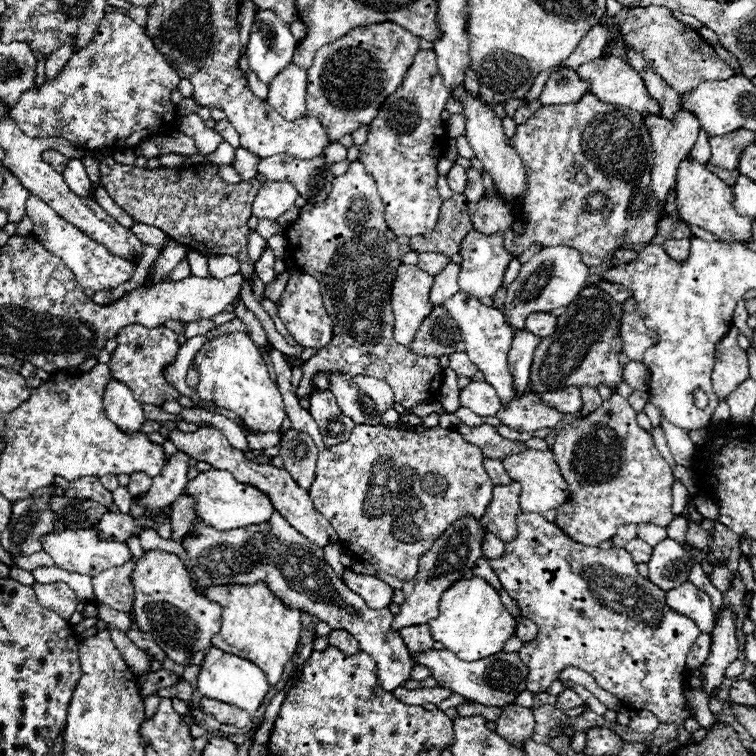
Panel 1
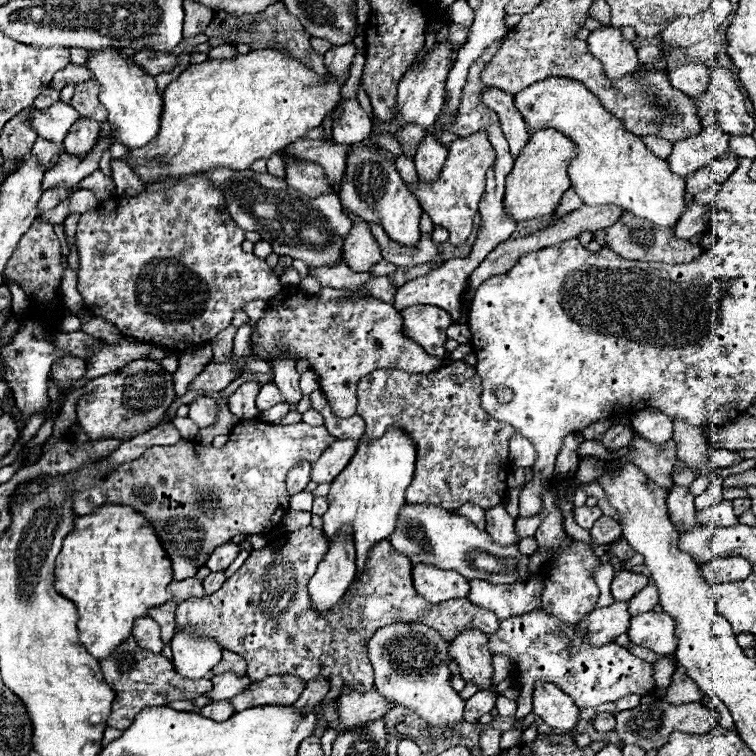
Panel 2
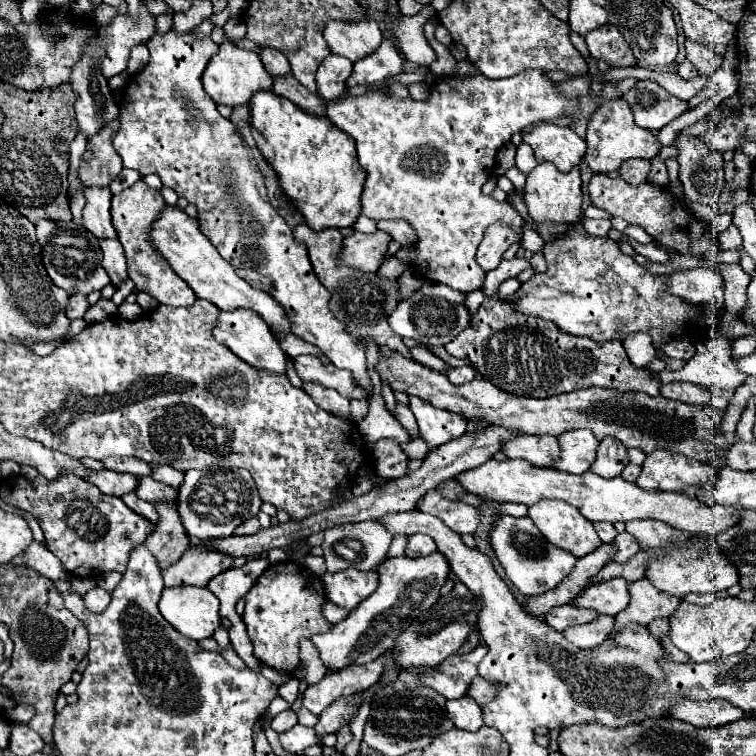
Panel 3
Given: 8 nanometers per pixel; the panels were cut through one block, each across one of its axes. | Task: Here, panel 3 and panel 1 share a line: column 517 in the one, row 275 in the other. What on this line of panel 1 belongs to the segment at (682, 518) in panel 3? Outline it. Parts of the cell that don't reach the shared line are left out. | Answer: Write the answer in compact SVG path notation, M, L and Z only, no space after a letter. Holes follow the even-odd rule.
M470 230L466 234L466 238L462 240L460 246L460 256L462 256L462 264L460 264L460 290L468 292L472 296L492 296L500 286L502 286L502 276L504 270L508 266L508 262L512 260L508 256L508 252L504 250L504 238L502 234L480 234L476 230Z

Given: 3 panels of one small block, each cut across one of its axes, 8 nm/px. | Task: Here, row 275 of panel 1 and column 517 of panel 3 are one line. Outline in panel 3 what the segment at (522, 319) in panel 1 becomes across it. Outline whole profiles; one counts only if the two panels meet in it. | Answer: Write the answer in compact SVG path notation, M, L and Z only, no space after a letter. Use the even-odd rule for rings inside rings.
M500 516L498 526L492 526L490 530L490 544L502 568L506 570L506 576L524 596L540 596L548 590L554 590L574 570L578 560L572 552L550 544L528 516L526 518Z

